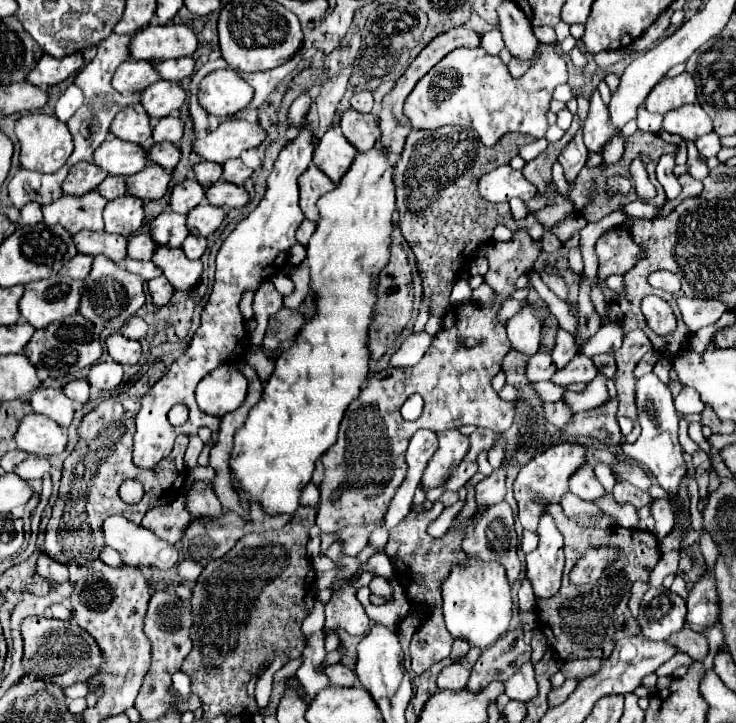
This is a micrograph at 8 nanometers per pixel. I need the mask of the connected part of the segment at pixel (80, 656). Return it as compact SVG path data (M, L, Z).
M26 617L20 623L20 633L24 641L22 671L24 679L50 681L60 687L68 687L76 681L86 681L96 669L100 669L104 657L96 641L74 621L60 621L48 617Z

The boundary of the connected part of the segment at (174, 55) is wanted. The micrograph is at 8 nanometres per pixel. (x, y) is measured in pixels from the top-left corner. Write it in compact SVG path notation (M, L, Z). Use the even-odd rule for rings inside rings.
M182 23L174 25L148 25L134 33L130 43L130 57L150 63L178 59L196 51L196 35Z

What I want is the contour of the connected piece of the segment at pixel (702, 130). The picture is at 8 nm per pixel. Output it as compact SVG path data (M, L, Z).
M692 103L676 111L668 111L662 121L662 131L680 135L688 141L696 141L698 137L712 131L712 119L708 119L706 111L698 103Z

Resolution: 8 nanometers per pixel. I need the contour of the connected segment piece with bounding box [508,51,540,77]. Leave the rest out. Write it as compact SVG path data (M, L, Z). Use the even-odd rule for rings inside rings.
M536 51L536 55L534 55L534 59L532 59L532 63L524 63L524 61L520 61L520 59L516 59L516 57L512 57L510 59L510 63L508 63L508 71L510 71L510 75L512 77L522 77L534 63L536 63L536 59L538 59L538 51Z

